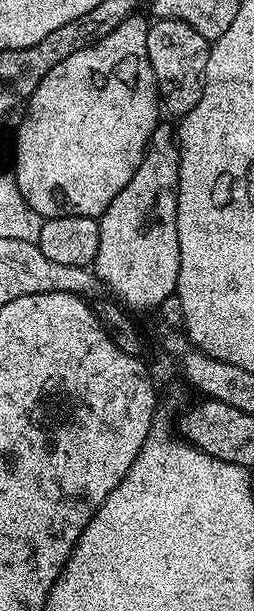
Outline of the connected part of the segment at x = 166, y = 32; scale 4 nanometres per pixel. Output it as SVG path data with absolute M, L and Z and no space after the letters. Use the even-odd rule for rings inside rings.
M160 18L147 27L147 47L149 64L155 73L155 83L159 86L162 109L174 116L182 116L197 108L197 100L201 100L205 84L205 64L209 53L207 38L181 20Z

